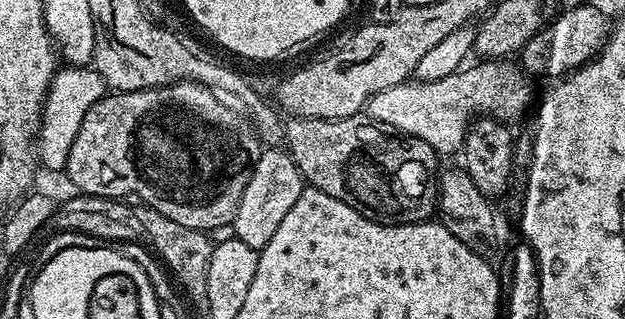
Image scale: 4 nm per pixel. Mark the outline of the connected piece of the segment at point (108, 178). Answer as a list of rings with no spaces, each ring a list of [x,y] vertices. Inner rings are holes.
[[[181,82],[163,88],[142,88],[136,92],[116,92],[99,100],[85,114],[81,130],[69,150],[65,176],[82,195],[104,198],[140,196],[148,208],[181,222],[181,226],[212,230],[222,220],[230,221],[237,214],[245,182],[251,177],[251,165],[261,151],[261,141],[248,117],[235,116],[231,120],[231,144],[223,148],[223,132],[215,124],[207,124],[203,116],[223,116],[227,108],[216,93],[205,84]],[[231,176],[231,197],[223,196],[223,180]]]

